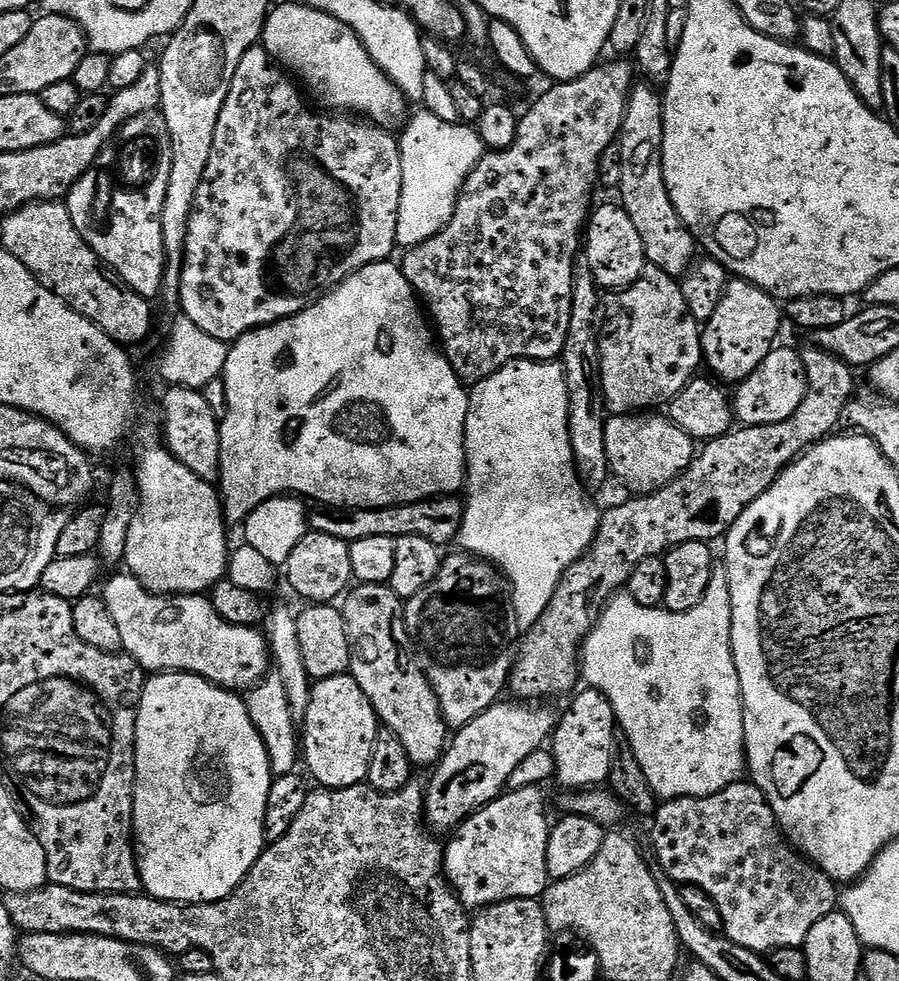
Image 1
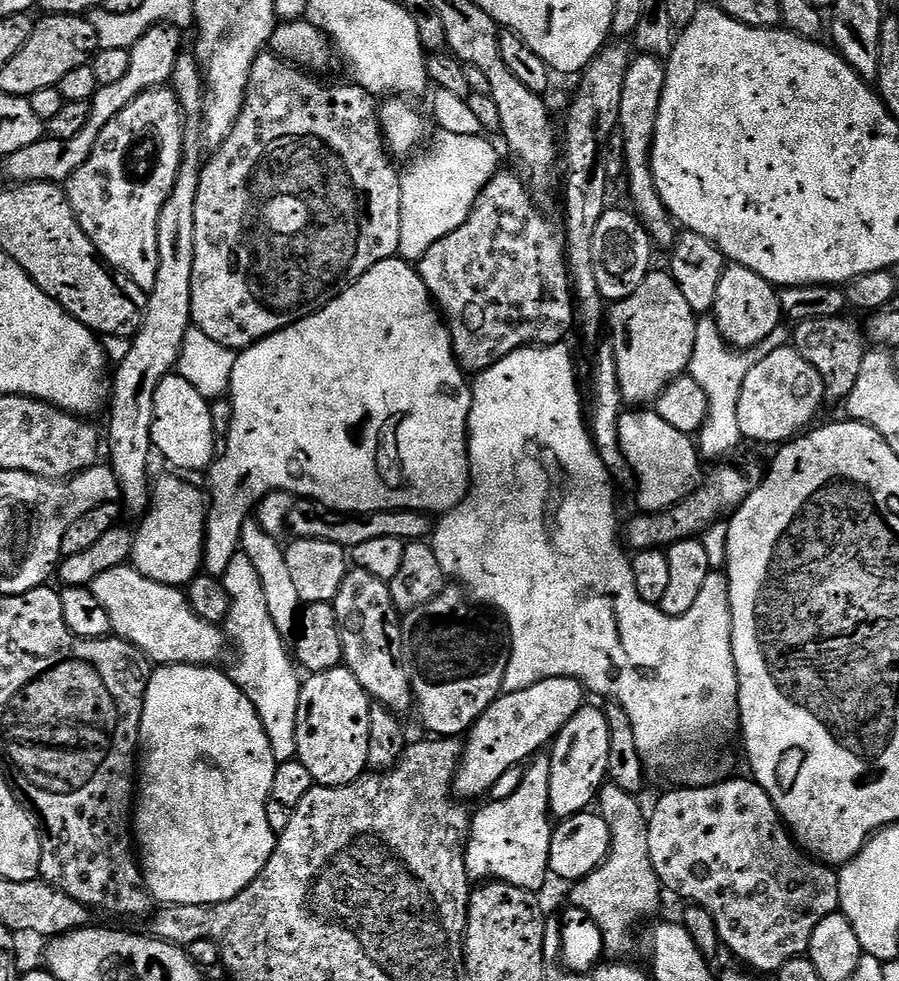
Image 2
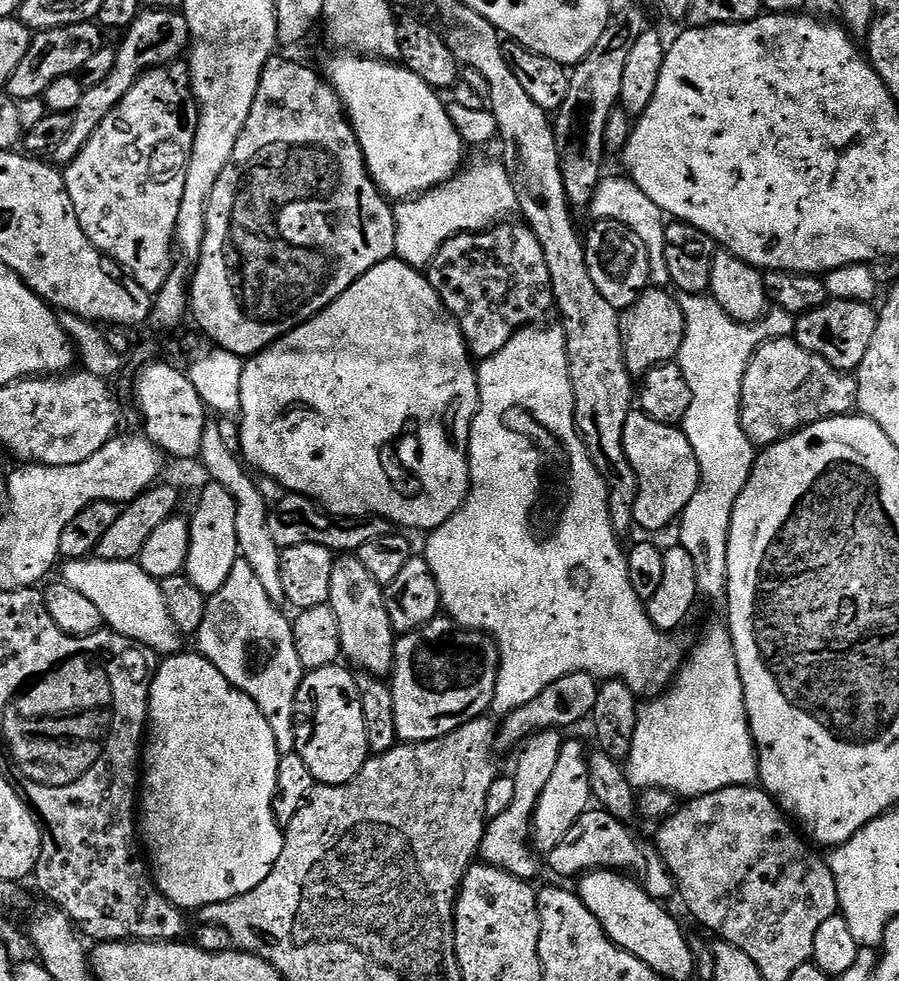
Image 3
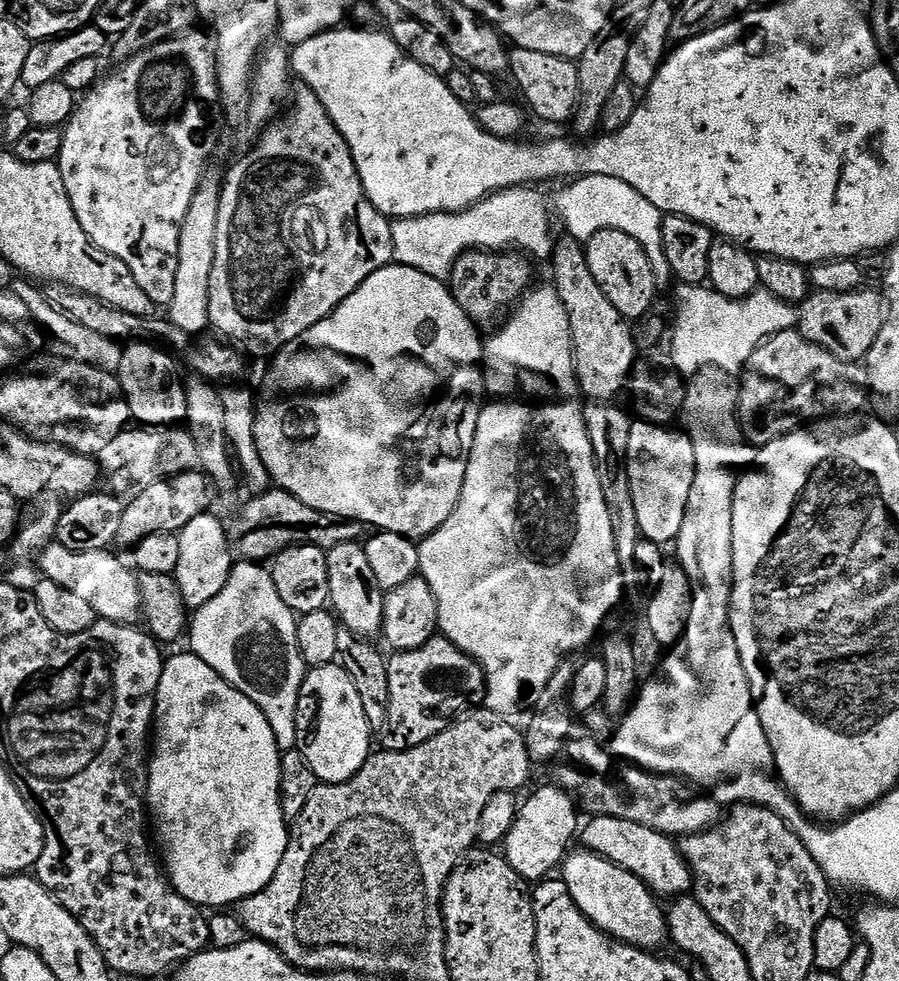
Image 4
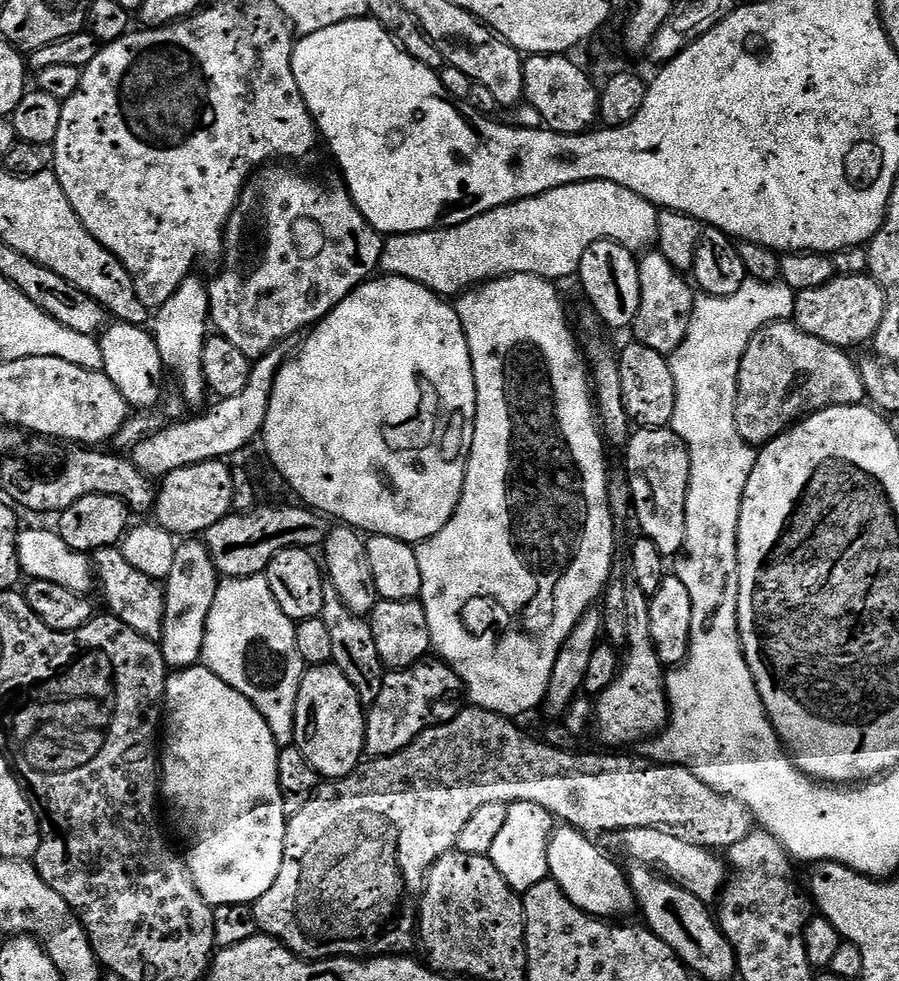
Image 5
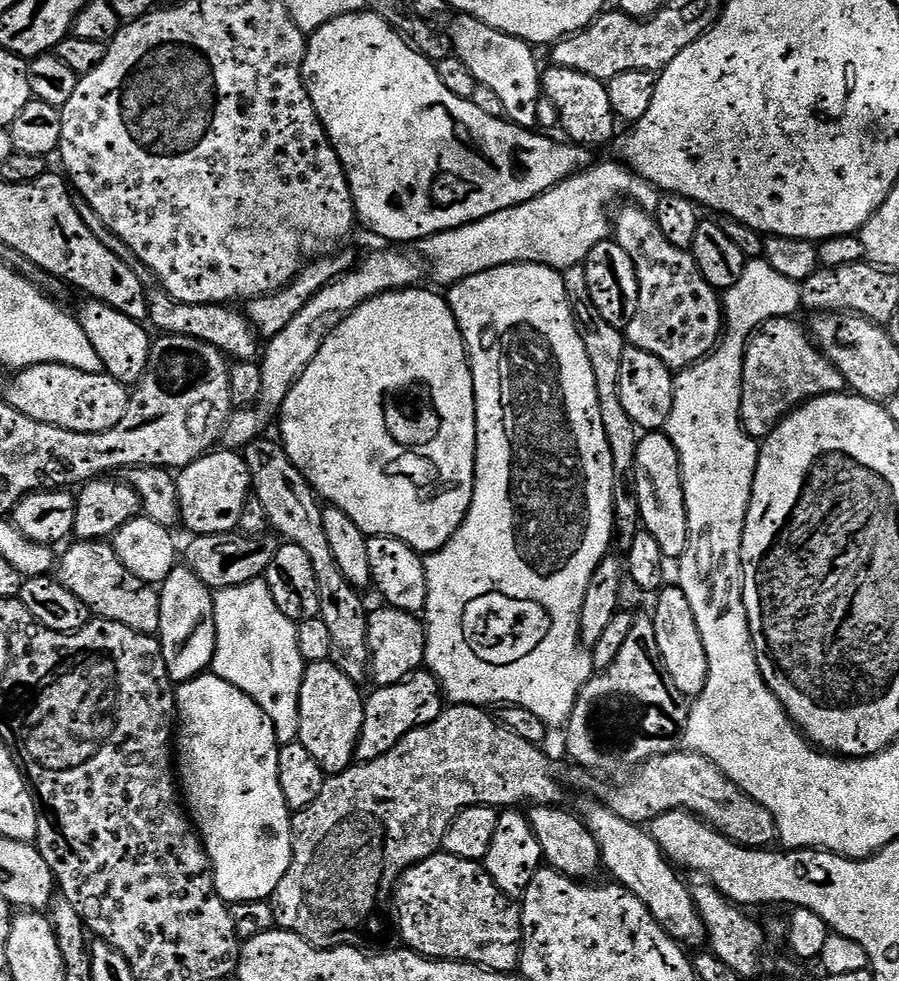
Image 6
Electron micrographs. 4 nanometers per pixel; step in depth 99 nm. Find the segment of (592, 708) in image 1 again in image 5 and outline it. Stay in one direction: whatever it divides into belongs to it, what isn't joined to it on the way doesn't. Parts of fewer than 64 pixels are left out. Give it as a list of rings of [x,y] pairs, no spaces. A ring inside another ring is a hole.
[[[534,802],[508,805],[506,823],[498,834],[494,846],[490,846],[488,856],[498,866],[498,872],[515,892],[521,894],[528,892],[538,882],[549,879],[548,867],[550,858],[550,842],[554,831],[554,818],[550,810],[538,806]]]

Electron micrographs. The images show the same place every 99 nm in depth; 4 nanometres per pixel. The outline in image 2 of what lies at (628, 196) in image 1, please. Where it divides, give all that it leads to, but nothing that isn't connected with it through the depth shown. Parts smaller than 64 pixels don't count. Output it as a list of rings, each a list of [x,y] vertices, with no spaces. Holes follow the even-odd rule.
[[[633,55],[628,62],[626,82],[622,82],[622,106],[618,131],[624,135],[624,166],[628,192],[632,195],[635,215],[644,226],[644,231],[653,245],[661,244],[664,250],[671,249],[678,235],[677,225],[666,210],[652,178],[652,135],[658,122],[658,106],[662,102],[662,90],[668,73],[665,61],[657,56]]]

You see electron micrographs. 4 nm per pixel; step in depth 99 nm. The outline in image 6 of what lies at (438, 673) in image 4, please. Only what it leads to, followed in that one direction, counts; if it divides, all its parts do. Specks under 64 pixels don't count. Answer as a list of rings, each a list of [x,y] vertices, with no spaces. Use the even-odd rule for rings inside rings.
[[[427,670],[415,672],[414,675],[407,676],[405,680],[398,682],[394,686],[376,688],[373,693],[372,697],[369,695],[367,699],[365,699],[362,734],[356,743],[356,760],[362,764],[374,762],[374,758],[382,758],[382,754],[386,754],[390,751],[403,736],[410,734],[410,730],[421,728],[437,720],[446,707],[446,697],[440,687],[440,683],[437,682],[436,677]]]

